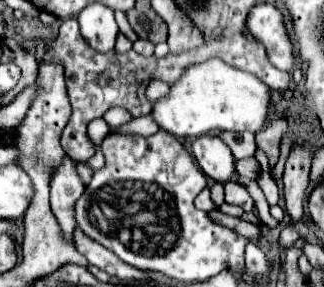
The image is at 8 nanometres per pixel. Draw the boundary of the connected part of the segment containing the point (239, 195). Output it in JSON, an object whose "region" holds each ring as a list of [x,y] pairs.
{"region":[[[229,181],[225,185],[225,201],[231,205],[239,205],[243,211],[253,211],[253,199],[251,195],[237,183],[237,181]]]}

